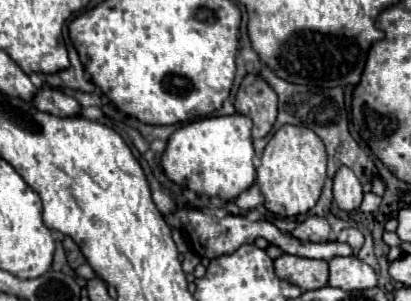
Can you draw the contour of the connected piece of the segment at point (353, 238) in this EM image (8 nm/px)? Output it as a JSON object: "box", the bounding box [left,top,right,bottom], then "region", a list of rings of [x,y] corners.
{"box":[336,229,364,251],"region":[[[344,229],[336,235],[336,241],[342,241],[342,243],[348,243],[350,247],[354,247],[356,251],[364,245],[364,235],[358,231],[358,229]]]}

